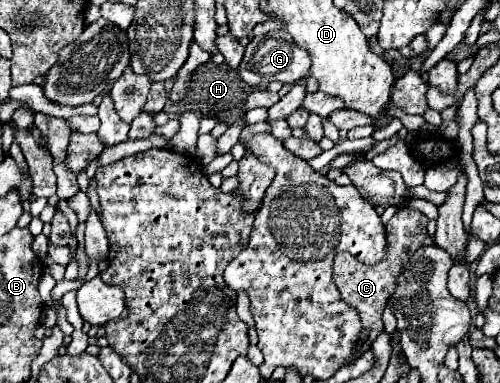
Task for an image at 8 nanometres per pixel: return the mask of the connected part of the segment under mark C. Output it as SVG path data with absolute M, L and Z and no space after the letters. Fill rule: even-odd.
M398 210L394 214L394 218L386 224L386 234L388 234L388 256L382 264L378 266L366 266L349 252L340 252L334 258L334 284L340 292L340 296L344 298L344 302L348 302L350 306L354 306L360 316L362 316L362 336L360 336L360 344L356 348L356 352L352 354L350 362L364 350L370 348L372 340L384 330L382 326L382 312L386 306L386 300L394 293L396 281L401 273L401 268L408 263L409 256L418 250L424 244L430 244L432 238L426 236L426 222L428 218L420 212L414 210ZM406 240L410 240L410 246L406 248Z

